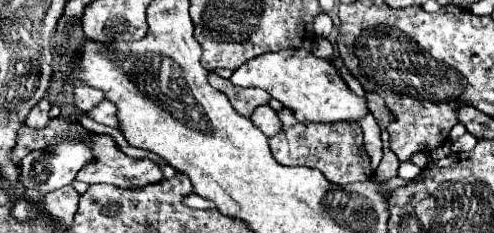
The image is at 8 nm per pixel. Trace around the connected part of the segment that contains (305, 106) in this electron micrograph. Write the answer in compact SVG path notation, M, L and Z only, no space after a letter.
M303 48L261 54L259 58L253 58L233 70L231 82L235 86L253 86L267 90L285 108L291 108L295 112L295 118L301 122L359 122L367 112L367 102L345 84L337 68L329 60L315 58L315 54Z

